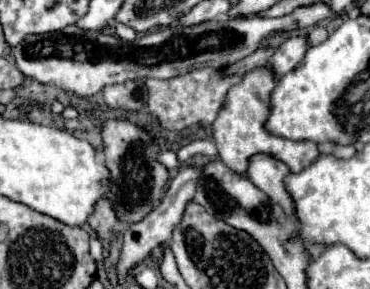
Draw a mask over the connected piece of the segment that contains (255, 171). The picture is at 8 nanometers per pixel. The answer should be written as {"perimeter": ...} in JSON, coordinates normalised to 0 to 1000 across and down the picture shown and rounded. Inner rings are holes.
{"perimeter":[[[684,536],[673,557],[673,626],[689,647],[716,661],[738,696],[749,696],[786,758],[803,758],[792,689],[770,654],[770,612],[781,606],[781,578],[732,536]]]}

